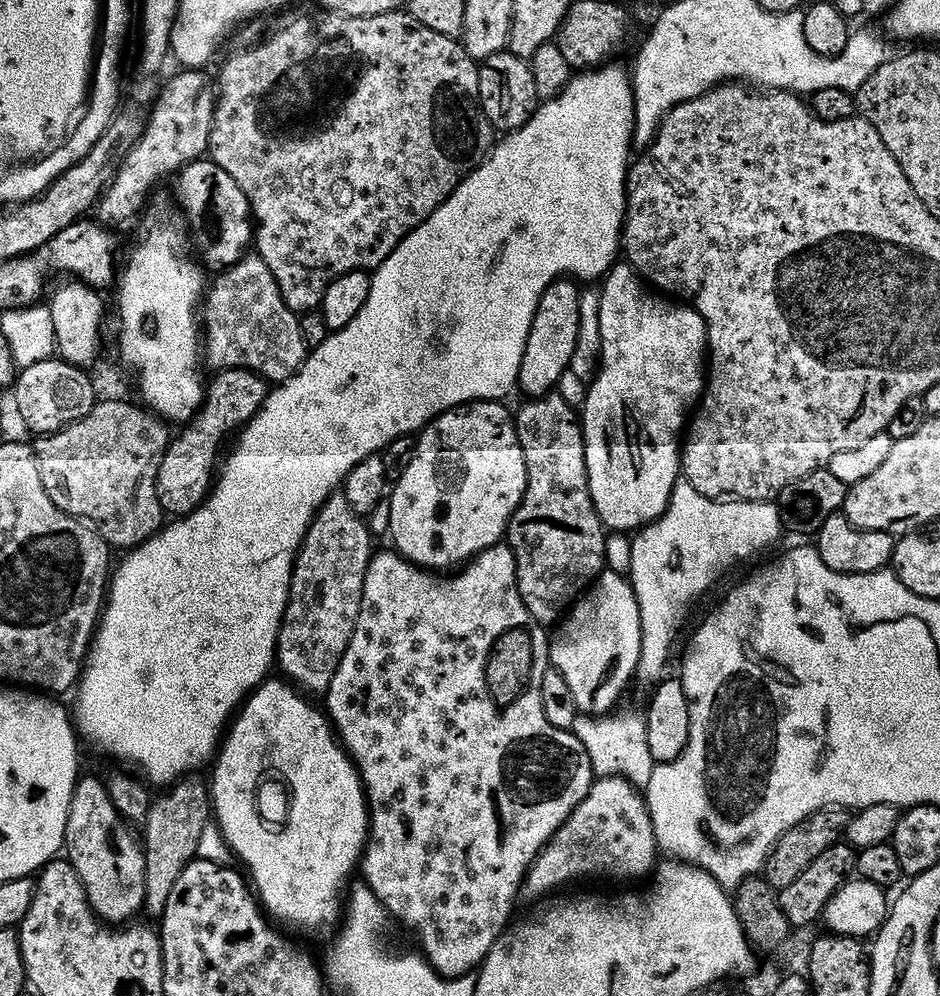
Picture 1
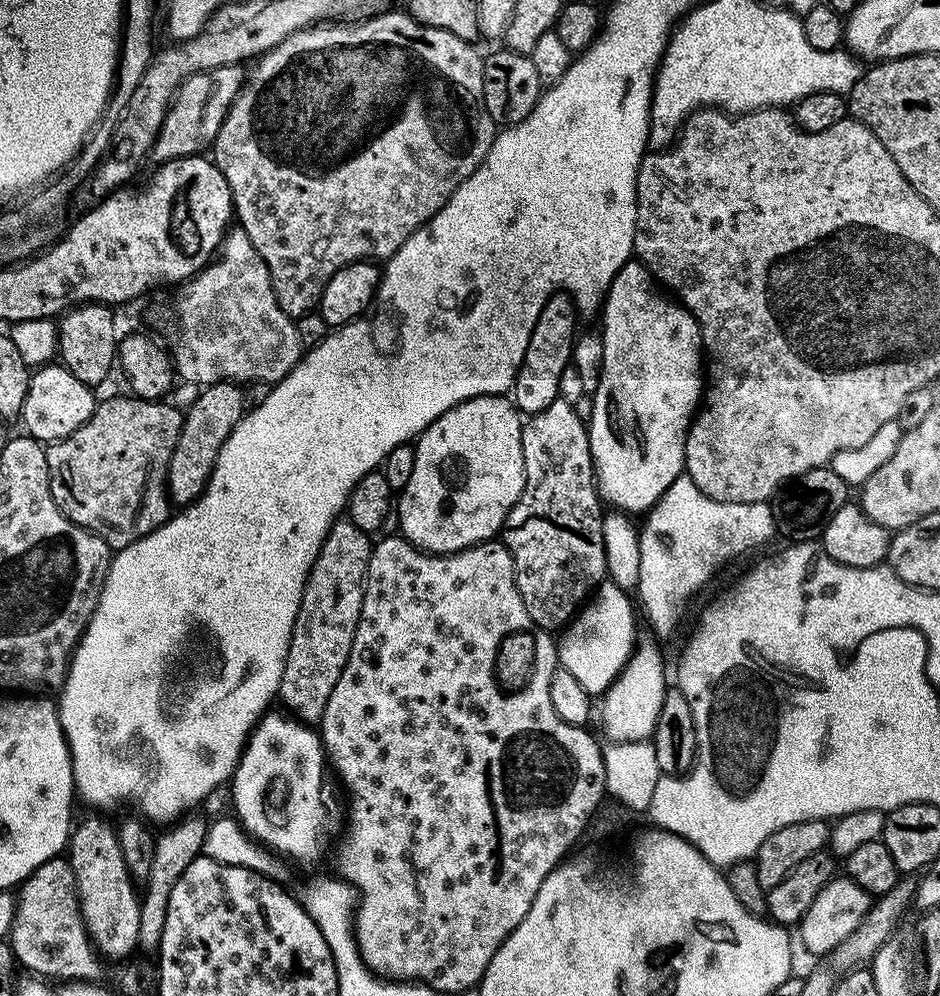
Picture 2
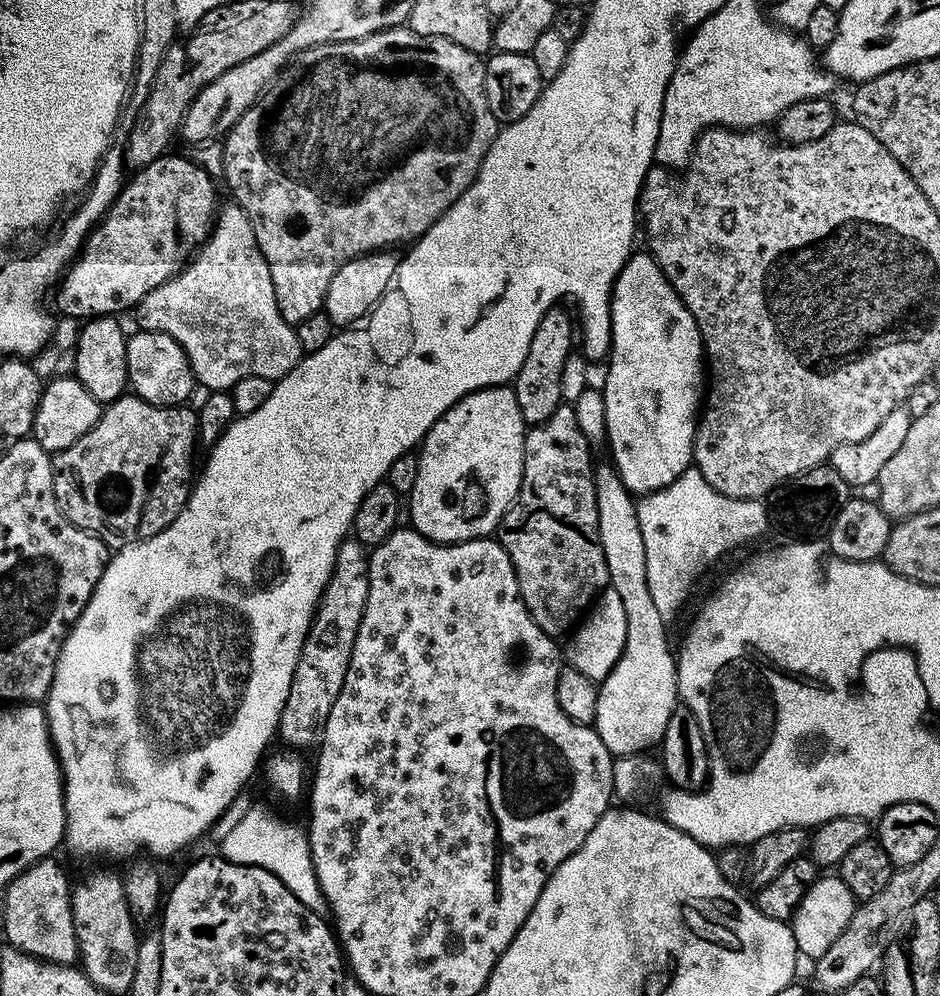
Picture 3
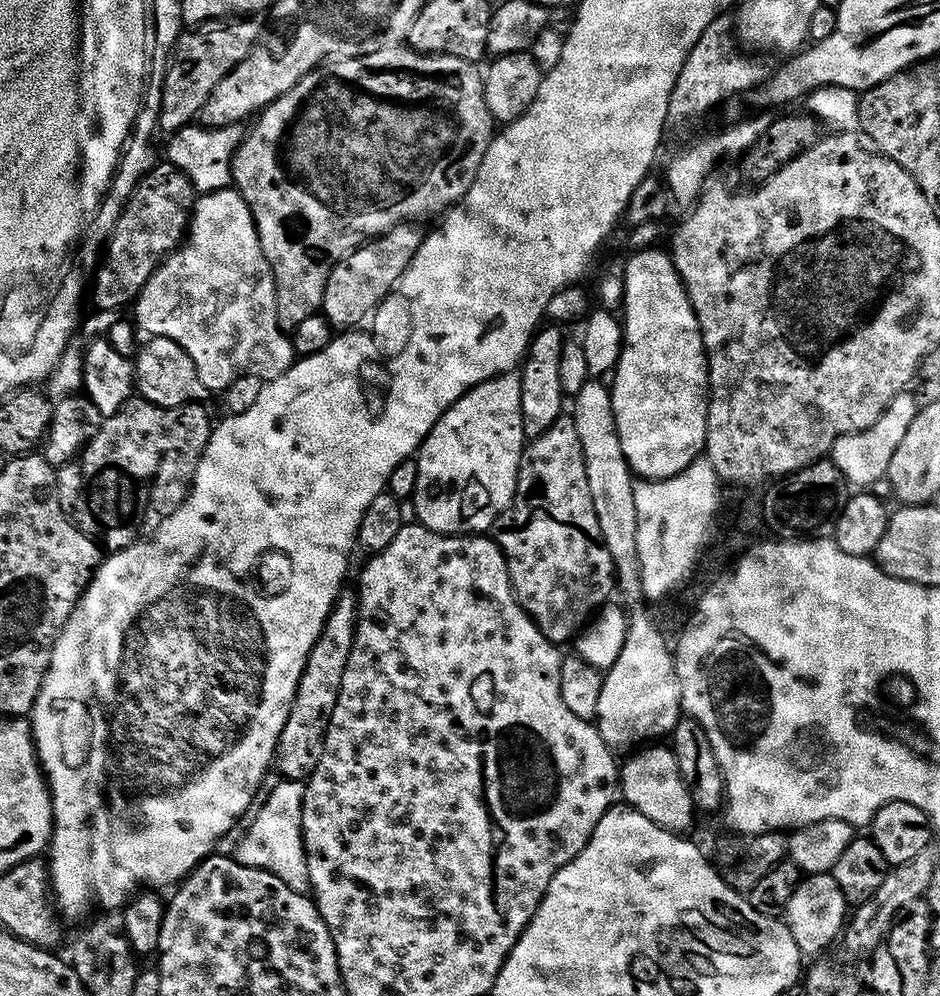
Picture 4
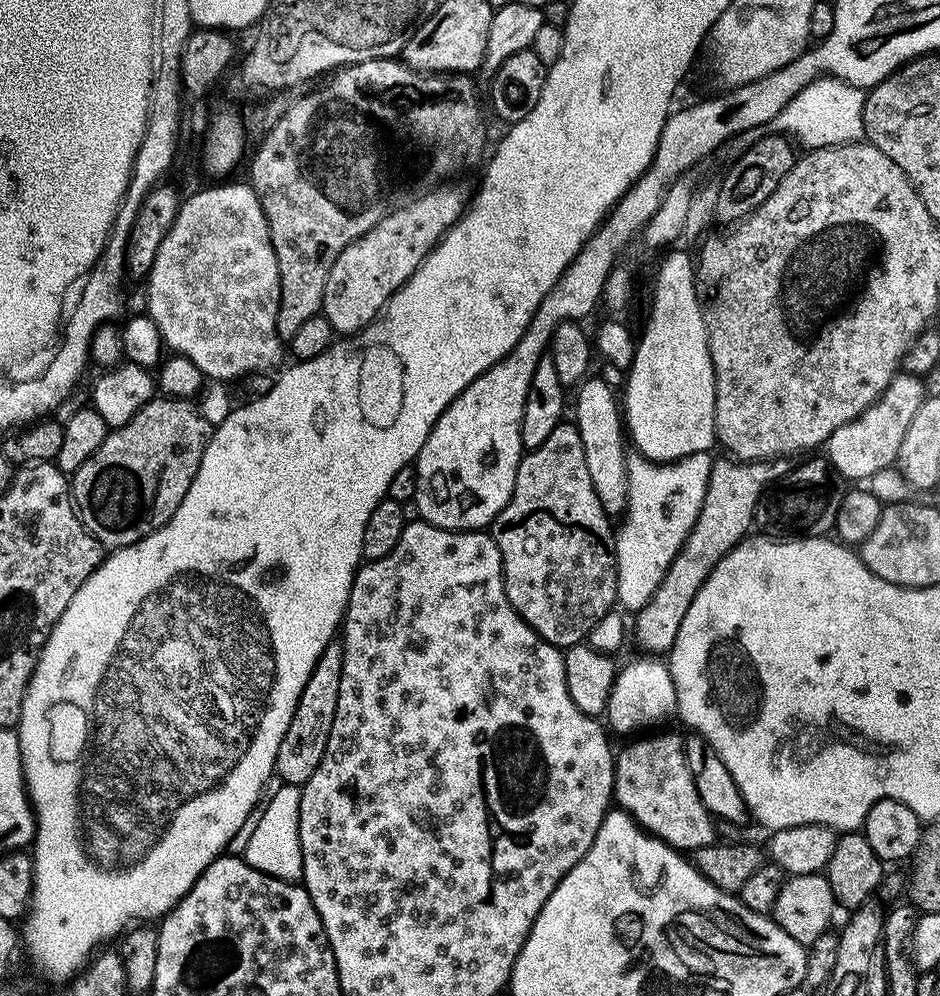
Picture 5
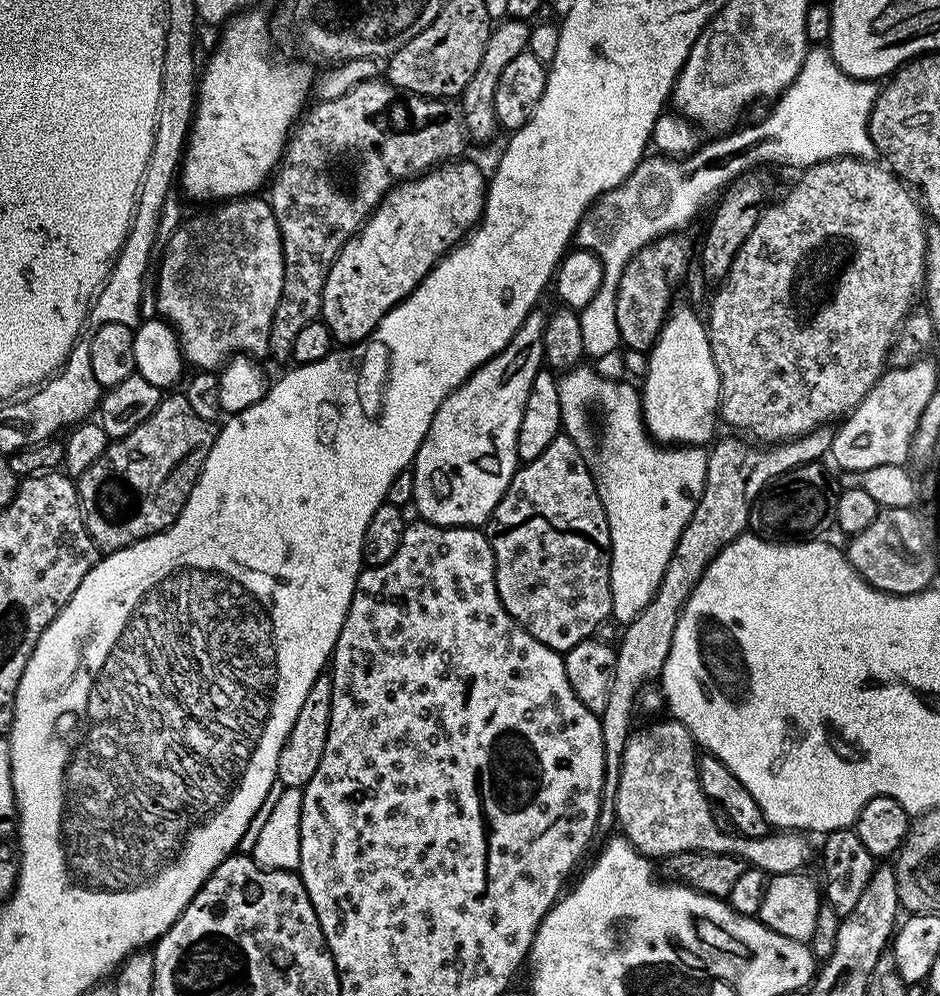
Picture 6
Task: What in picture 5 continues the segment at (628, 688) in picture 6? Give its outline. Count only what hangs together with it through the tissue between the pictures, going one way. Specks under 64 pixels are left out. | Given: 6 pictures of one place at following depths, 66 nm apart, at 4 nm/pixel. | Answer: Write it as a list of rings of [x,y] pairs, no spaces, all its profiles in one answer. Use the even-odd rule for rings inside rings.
[[[784,458],[755,462],[723,459],[713,463],[702,510],[690,534],[684,539],[684,545],[676,551],[675,558],[670,562],[662,582],[658,582],[654,594],[634,614],[636,625],[633,628],[631,625],[630,632],[631,635],[632,632],[636,635],[636,644],[641,648],[641,653],[656,658],[671,653],[682,626],[682,618],[686,618],[686,610],[690,610],[690,602],[694,602],[698,590],[714,566],[718,566],[720,559],[749,535],[748,527],[753,527],[756,503],[760,501],[765,488],[776,480],[781,480],[790,467],[789,461]]]

